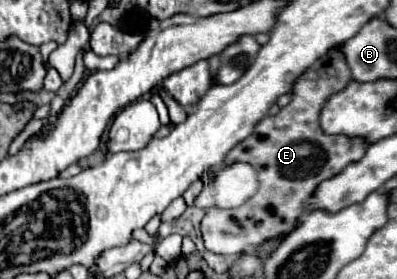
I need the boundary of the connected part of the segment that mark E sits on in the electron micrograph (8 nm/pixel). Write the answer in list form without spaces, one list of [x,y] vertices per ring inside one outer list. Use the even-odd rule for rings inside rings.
[[[330,50],[314,66],[310,66],[302,78],[298,78],[290,92],[292,102],[280,108],[276,116],[258,122],[254,134],[230,150],[226,162],[250,162],[258,170],[260,188],[240,208],[208,208],[202,220],[202,238],[208,250],[216,254],[236,254],[254,248],[264,240],[288,234],[294,230],[298,216],[302,214],[302,200],[310,196],[322,180],[338,174],[350,162],[356,162],[364,156],[368,146],[364,138],[346,138],[346,134],[328,136],[320,128],[322,106],[332,94],[344,90],[350,80],[352,74],[342,50]],[[322,74],[326,80],[322,80]]]

